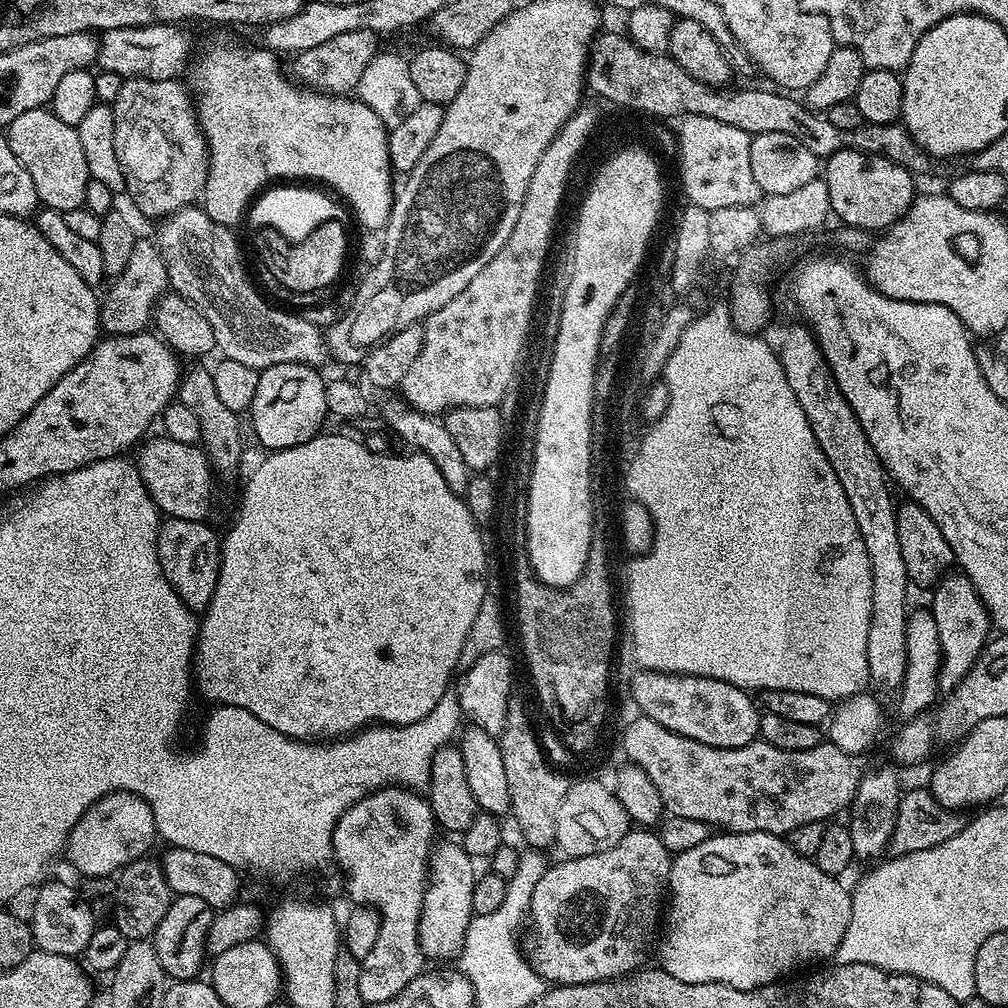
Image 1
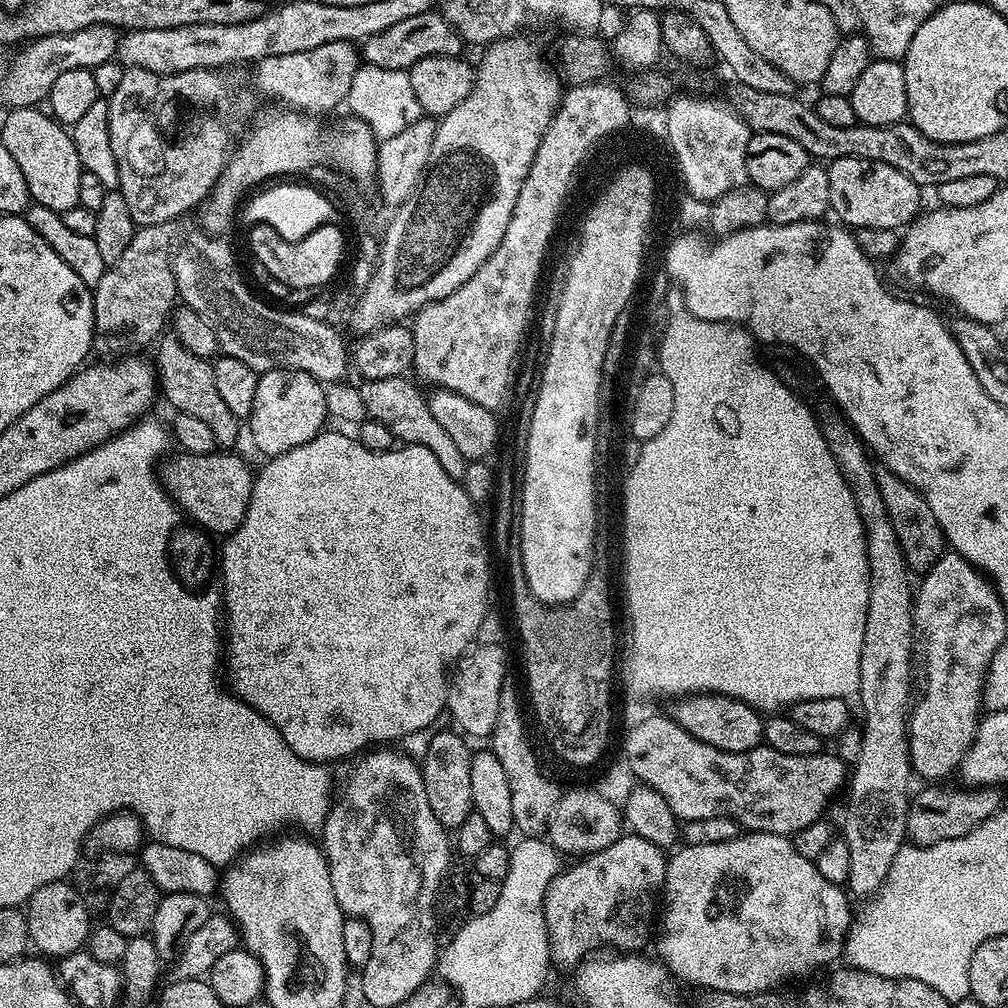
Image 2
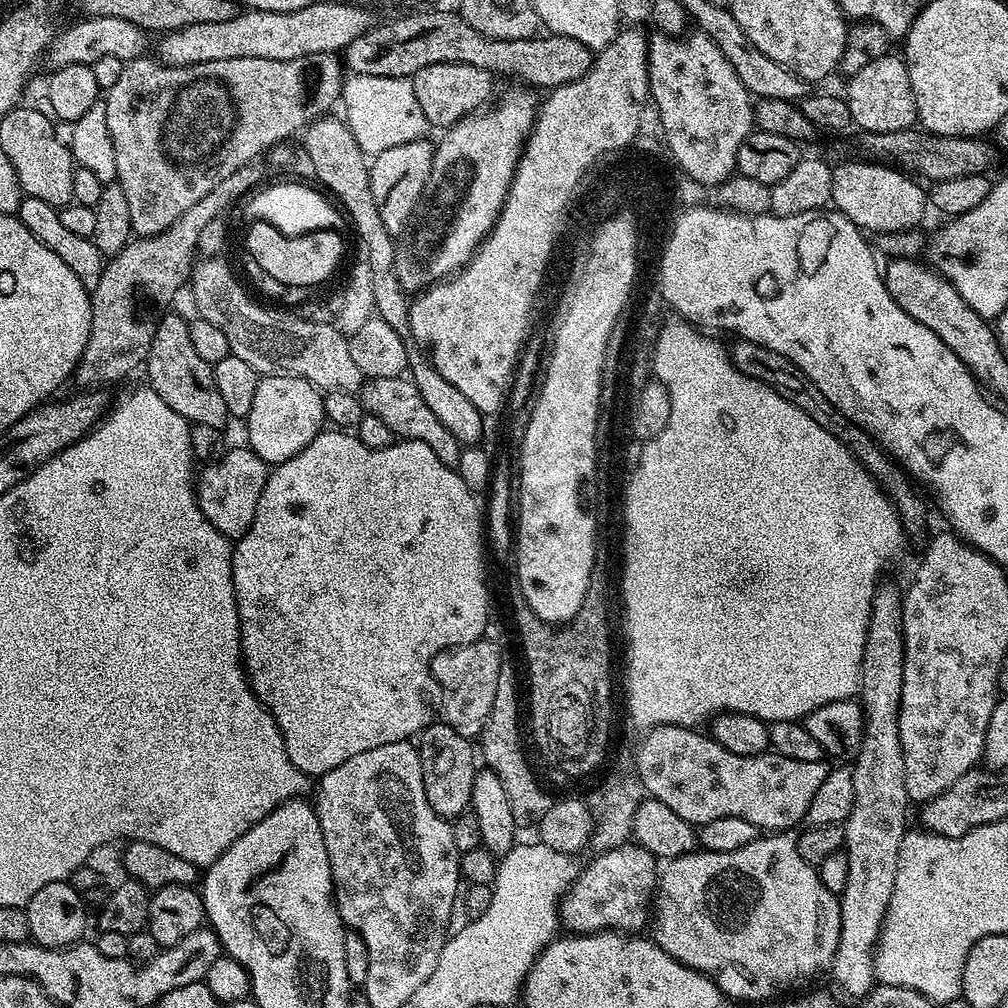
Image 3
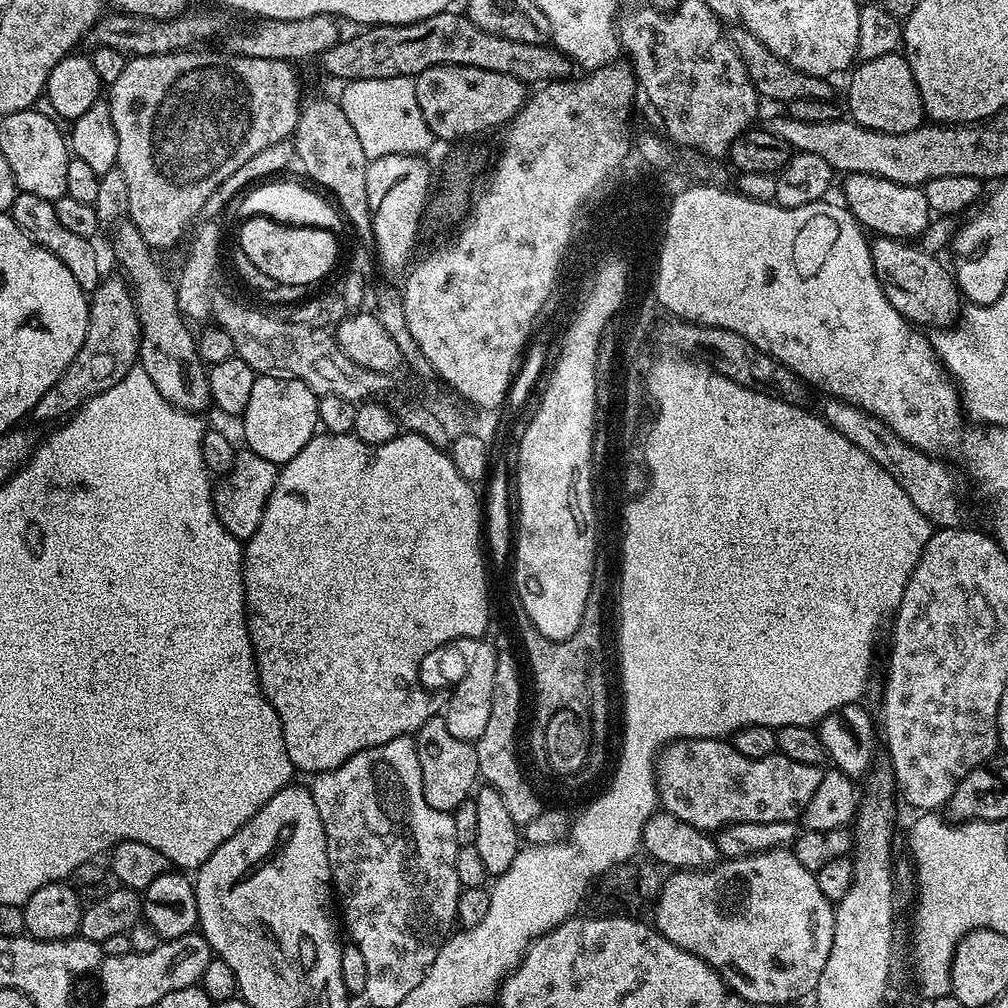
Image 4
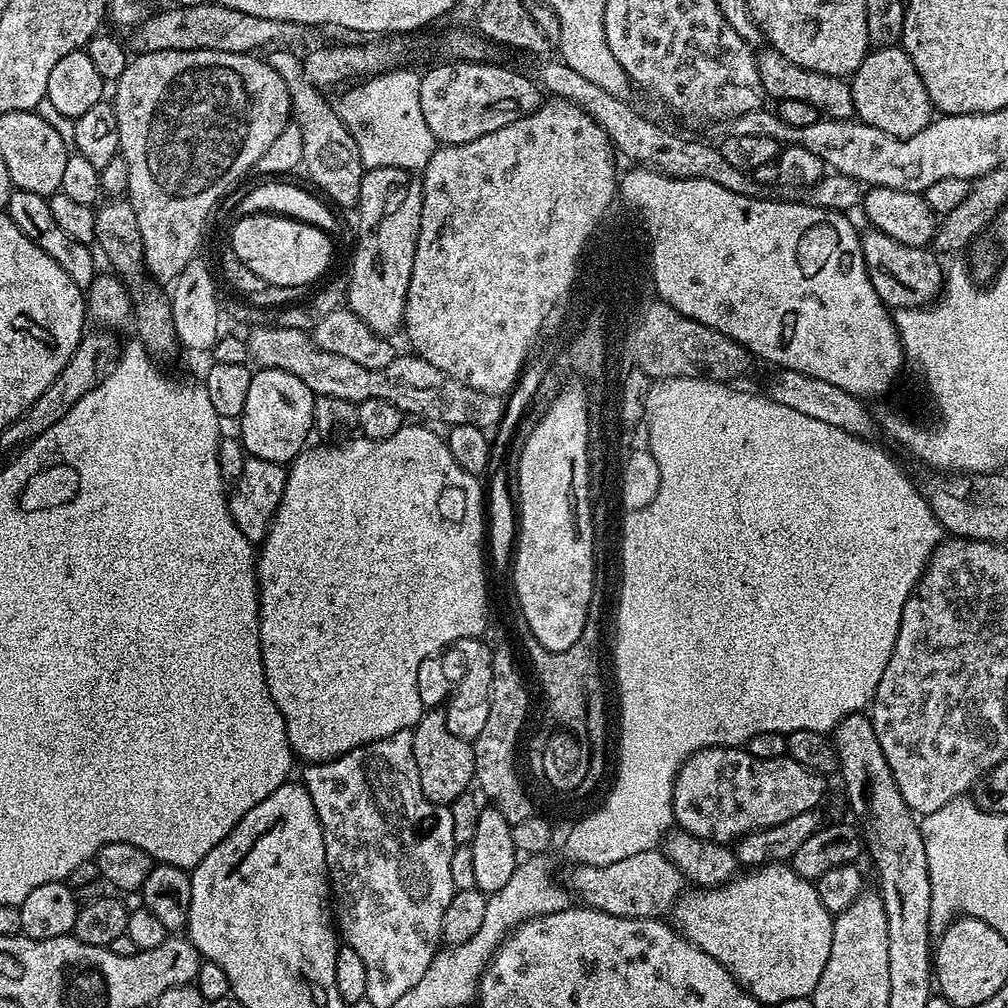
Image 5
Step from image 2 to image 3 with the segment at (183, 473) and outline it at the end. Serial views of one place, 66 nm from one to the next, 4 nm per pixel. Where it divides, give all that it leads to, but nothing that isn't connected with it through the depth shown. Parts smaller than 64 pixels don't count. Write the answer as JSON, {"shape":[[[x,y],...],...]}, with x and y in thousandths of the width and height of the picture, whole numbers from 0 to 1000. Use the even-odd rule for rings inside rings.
{"shape":[[[245,442],[227,443],[217,456],[199,463],[193,473],[194,497],[204,510],[208,522],[212,522],[221,532],[233,538],[240,535],[252,518],[252,506],[256,506],[256,494],[266,477],[267,461]]]}

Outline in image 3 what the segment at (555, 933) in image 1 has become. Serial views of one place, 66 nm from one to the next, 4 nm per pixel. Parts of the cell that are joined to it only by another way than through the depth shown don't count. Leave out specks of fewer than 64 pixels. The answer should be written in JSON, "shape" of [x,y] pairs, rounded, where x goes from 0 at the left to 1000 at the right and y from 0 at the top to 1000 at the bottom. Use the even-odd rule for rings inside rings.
{"shape":[[[624,835],[606,841],[603,845],[588,848],[588,853],[578,858],[566,881],[556,891],[556,915],[564,926],[582,927],[585,925],[622,925],[631,927],[639,916],[645,913],[645,902],[649,897],[649,886],[653,880],[653,853],[633,836]]]}

